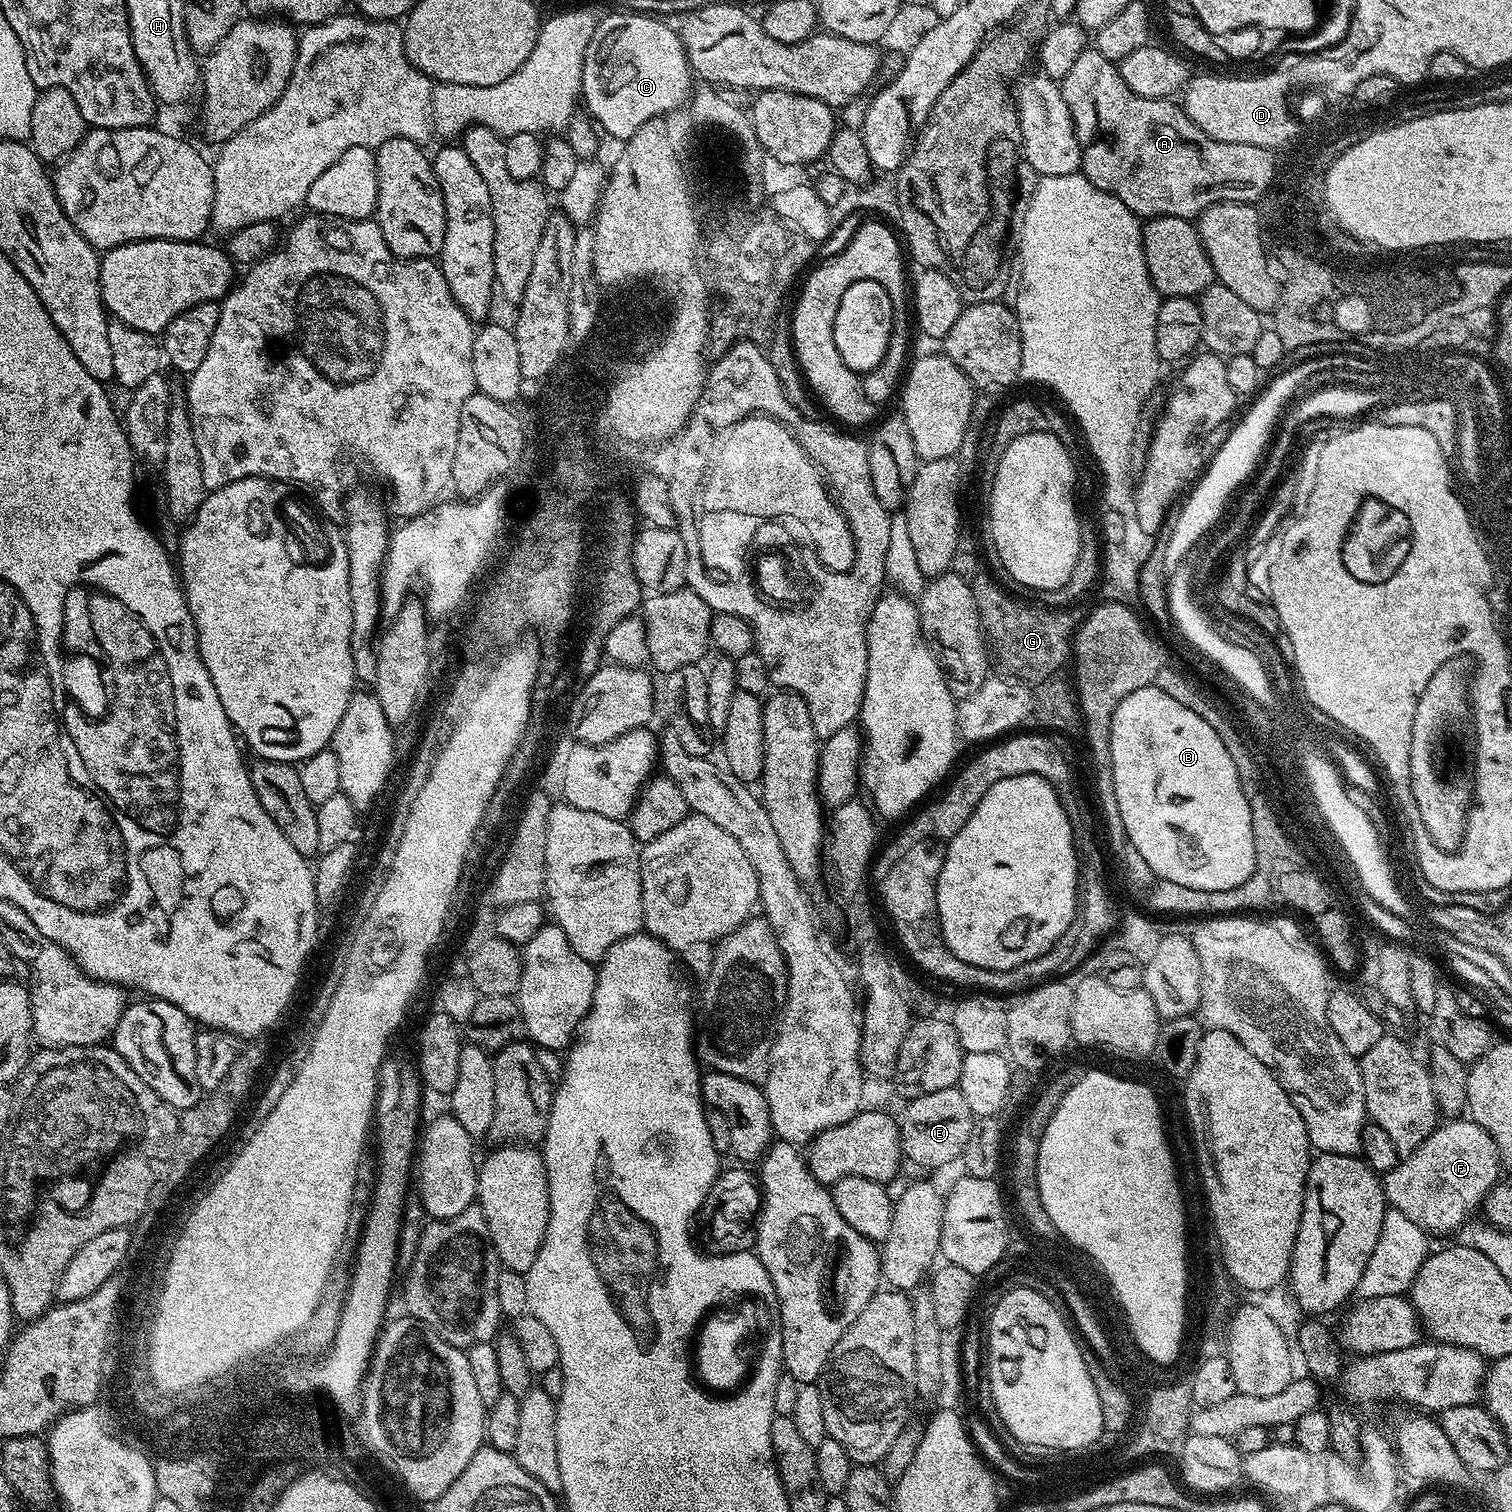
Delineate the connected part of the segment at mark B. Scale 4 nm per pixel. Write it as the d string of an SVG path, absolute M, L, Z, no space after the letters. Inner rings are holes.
M1159 694L1122 697L1110 726L1114 792L1129 842L1154 876L1190 890L1230 890L1242 886L1254 870L1256 847L1251 810L1239 782L1230 752L1220 748L1208 724L1200 724L1180 704L1166 702Z

